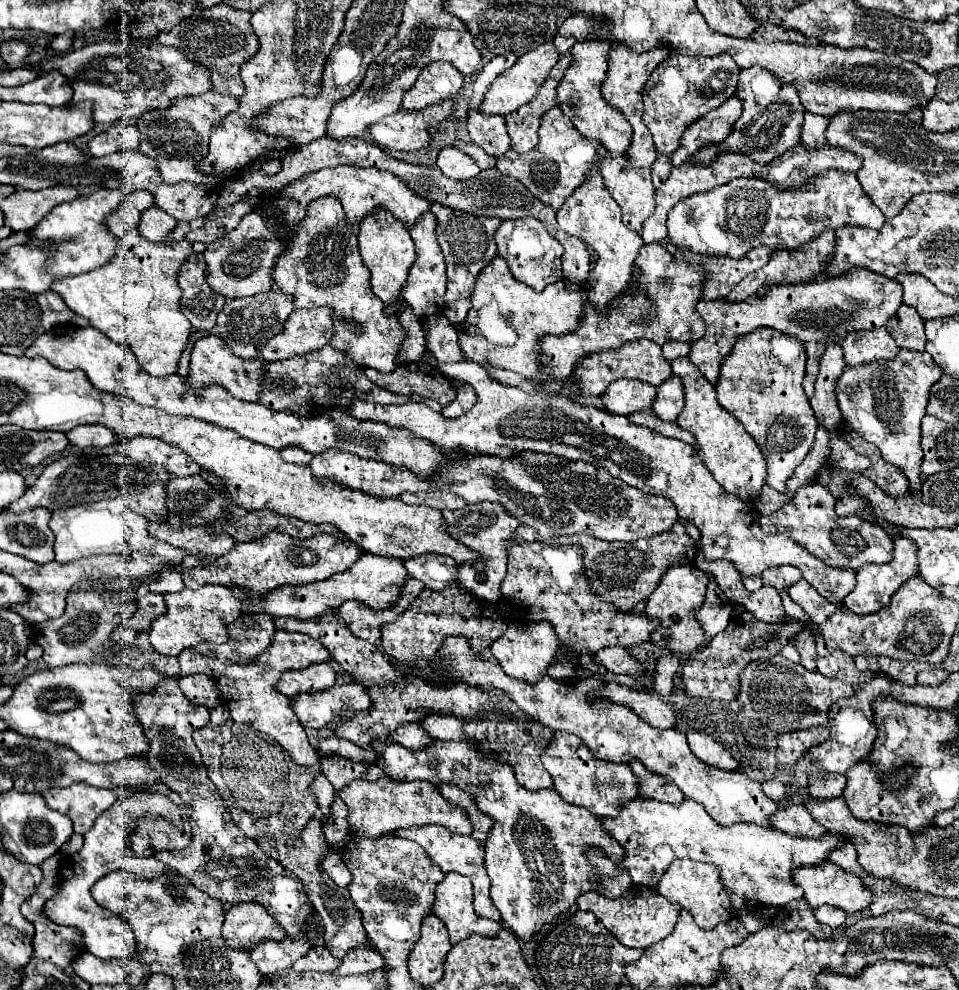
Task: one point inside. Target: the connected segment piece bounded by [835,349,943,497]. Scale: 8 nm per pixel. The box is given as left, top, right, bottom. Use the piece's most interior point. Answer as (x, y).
(884, 402)

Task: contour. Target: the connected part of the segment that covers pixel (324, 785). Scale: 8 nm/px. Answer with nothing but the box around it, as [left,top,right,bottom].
[311,773,335,823]

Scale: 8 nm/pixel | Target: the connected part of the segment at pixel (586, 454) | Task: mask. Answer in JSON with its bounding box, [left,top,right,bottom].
[349,361,857,605]

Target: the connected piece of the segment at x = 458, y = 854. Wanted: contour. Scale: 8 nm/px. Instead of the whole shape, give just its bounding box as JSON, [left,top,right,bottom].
[393,825,501,921]

